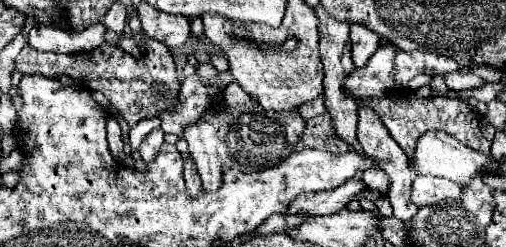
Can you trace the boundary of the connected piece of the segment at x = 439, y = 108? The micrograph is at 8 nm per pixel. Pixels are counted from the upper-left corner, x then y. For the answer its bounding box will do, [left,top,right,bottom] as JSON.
[362,90,490,160]

